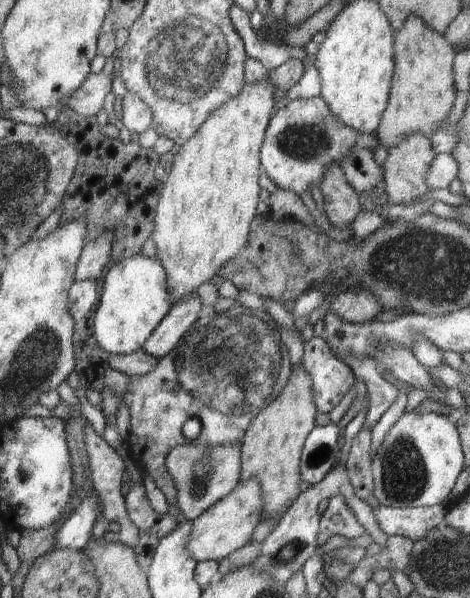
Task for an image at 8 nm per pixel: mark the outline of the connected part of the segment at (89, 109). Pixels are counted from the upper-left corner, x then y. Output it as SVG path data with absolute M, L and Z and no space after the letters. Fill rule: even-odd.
M112 56L106 58L103 70L99 74L90 73L81 84L81 88L75 90L67 100L67 105L80 116L95 116L103 108L107 94L112 92L113 62Z

